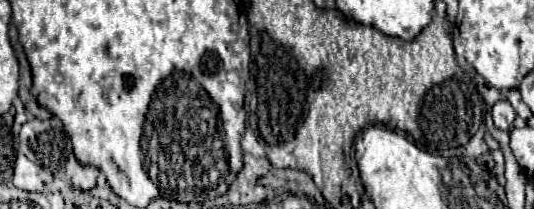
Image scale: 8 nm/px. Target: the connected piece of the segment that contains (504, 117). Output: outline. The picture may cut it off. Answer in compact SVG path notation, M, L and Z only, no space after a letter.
M499 100L491 108L491 116L493 116L495 128L509 132L513 126L513 120L515 120L515 110L513 110L513 106L509 106L509 102Z

